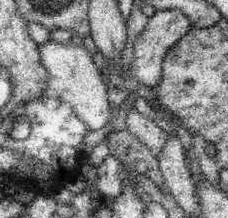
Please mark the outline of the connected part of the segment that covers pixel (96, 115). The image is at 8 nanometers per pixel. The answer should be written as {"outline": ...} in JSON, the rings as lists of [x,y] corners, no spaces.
{"outline":[[[47,41],[39,45],[38,52],[41,65],[48,75],[47,91],[65,101],[90,130],[104,132],[112,116],[111,103],[109,103],[105,85],[101,80],[100,70],[93,62],[91,53],[85,47],[75,45],[73,42],[70,46],[65,46],[55,41]]]}

